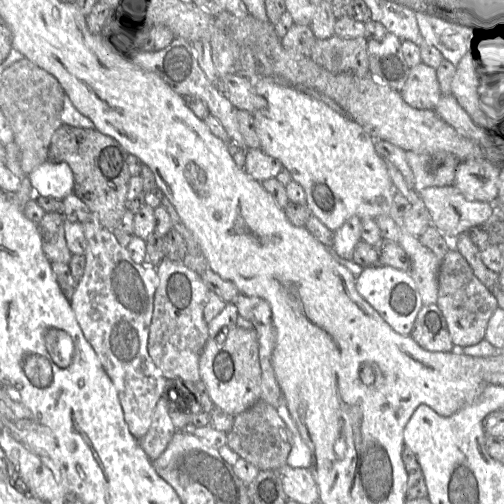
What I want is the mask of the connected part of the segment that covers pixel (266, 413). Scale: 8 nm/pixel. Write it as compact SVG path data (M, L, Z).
M260 399L249 409L234 417L233 426L227 433L226 445L240 458L252 463L259 470L277 471L287 465L293 440L289 428L277 409Z

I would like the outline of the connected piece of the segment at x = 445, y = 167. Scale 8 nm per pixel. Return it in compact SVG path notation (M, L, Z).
M406 151L406 160L413 172L414 188L420 191L431 186L453 185L461 160L449 152L417 153Z

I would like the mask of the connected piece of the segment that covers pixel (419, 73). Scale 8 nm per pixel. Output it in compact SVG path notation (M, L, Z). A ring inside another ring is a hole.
M423 62L411 67L400 94L412 107L433 110L443 94L436 69Z

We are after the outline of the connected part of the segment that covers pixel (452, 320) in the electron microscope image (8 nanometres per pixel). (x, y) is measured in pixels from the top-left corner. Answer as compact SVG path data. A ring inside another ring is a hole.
M451 248L441 260L436 304L445 317L455 348L473 346L482 341L489 319L498 308L497 300L491 290L482 284L467 260L455 248Z

